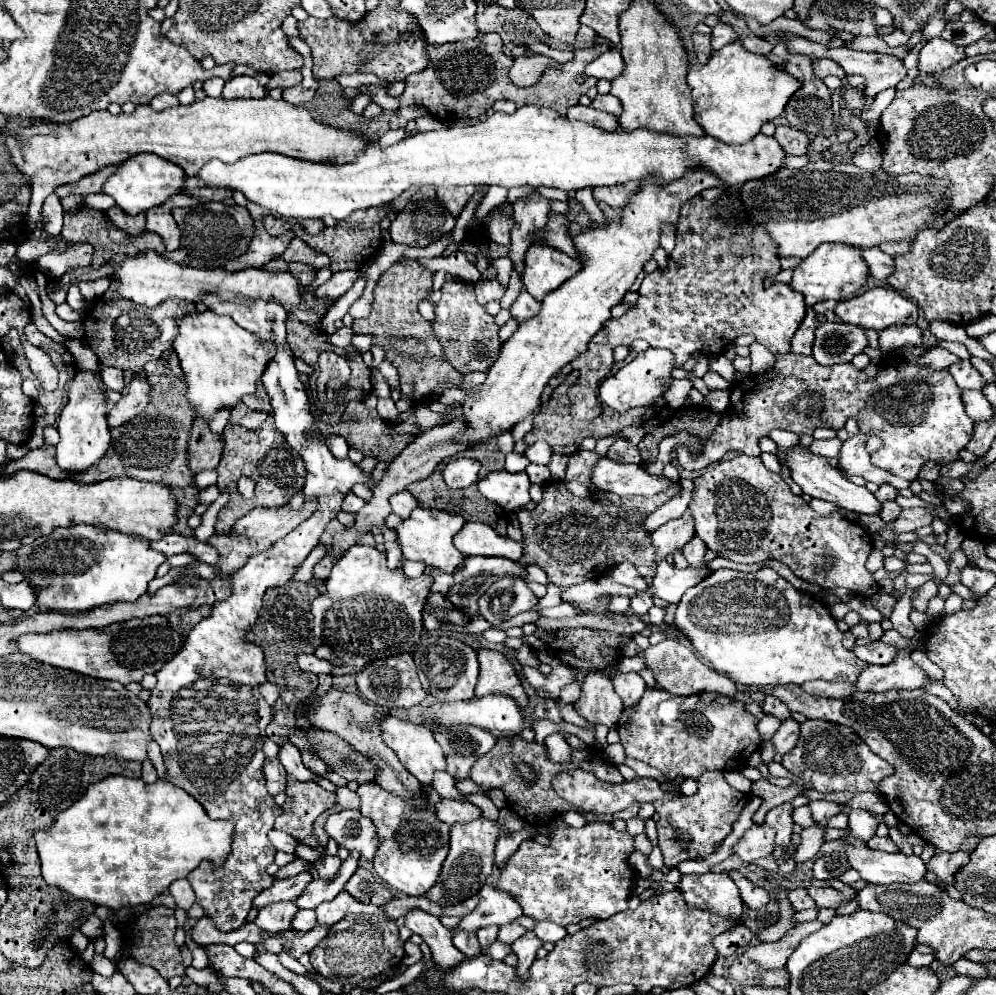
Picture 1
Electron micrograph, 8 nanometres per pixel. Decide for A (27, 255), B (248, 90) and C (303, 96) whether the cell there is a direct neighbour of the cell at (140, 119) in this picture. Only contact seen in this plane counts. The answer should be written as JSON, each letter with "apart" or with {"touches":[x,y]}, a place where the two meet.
{"A":{"touches":[37,239]},"B":{"touches":[242,98]},"C":{"touches":[291,103]}}

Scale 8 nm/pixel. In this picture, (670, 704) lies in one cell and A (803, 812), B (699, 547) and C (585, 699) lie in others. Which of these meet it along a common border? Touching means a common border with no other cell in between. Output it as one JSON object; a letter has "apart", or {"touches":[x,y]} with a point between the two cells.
{"A":"apart","B":"apart","C":{"touches":[619,718]}}

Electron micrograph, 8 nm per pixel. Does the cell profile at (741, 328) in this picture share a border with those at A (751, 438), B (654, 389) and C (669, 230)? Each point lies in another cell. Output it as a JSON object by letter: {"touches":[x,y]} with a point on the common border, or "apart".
{"A":{"touches":[782,353]},"B":{"touches":[666,350]},"C":{"touches":[674,241]}}

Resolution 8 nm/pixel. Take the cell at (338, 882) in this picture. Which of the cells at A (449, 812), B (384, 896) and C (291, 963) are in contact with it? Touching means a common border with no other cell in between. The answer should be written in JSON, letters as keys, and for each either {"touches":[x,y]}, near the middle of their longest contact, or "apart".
{"A":"apart","B":{"touches":[349,878]},"C":"apart"}

